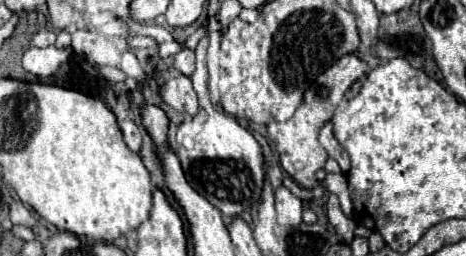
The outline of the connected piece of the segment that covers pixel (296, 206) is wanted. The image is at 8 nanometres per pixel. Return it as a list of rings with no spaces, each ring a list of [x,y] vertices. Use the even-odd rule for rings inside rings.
[[[283,185],[275,191],[275,209],[277,209],[277,219],[281,225],[297,227],[301,223],[303,201]]]

